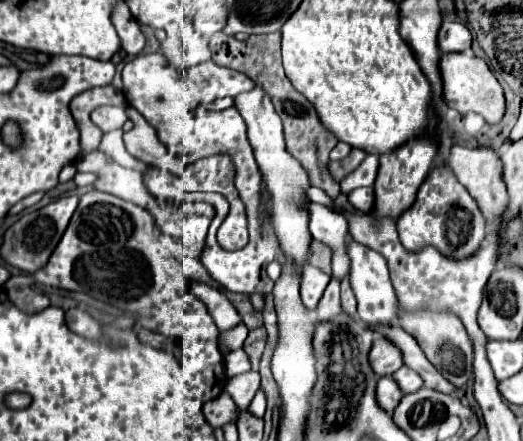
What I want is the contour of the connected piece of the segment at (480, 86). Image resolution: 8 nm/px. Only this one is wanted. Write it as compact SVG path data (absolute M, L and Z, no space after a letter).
M467 52L441 54L439 74L441 74L441 82L443 82L441 98L449 108L455 108L461 114L467 114L467 112L481 114L485 118L485 122L489 122L489 124L501 122L501 118L505 114L503 88L497 82L497 78L491 74L491 70L483 58L477 58Z

